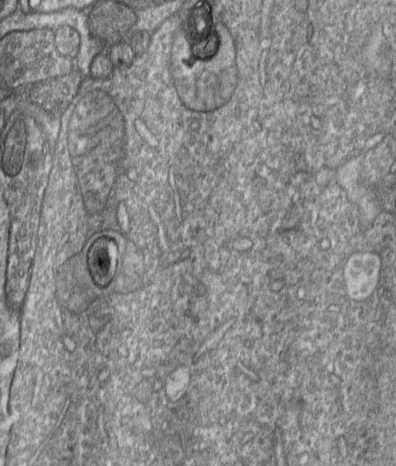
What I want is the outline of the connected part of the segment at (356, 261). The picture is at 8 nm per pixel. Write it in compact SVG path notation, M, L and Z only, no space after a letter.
M354 251L343 265L346 296L354 302L365 302L371 297L379 277L379 260L374 251Z

